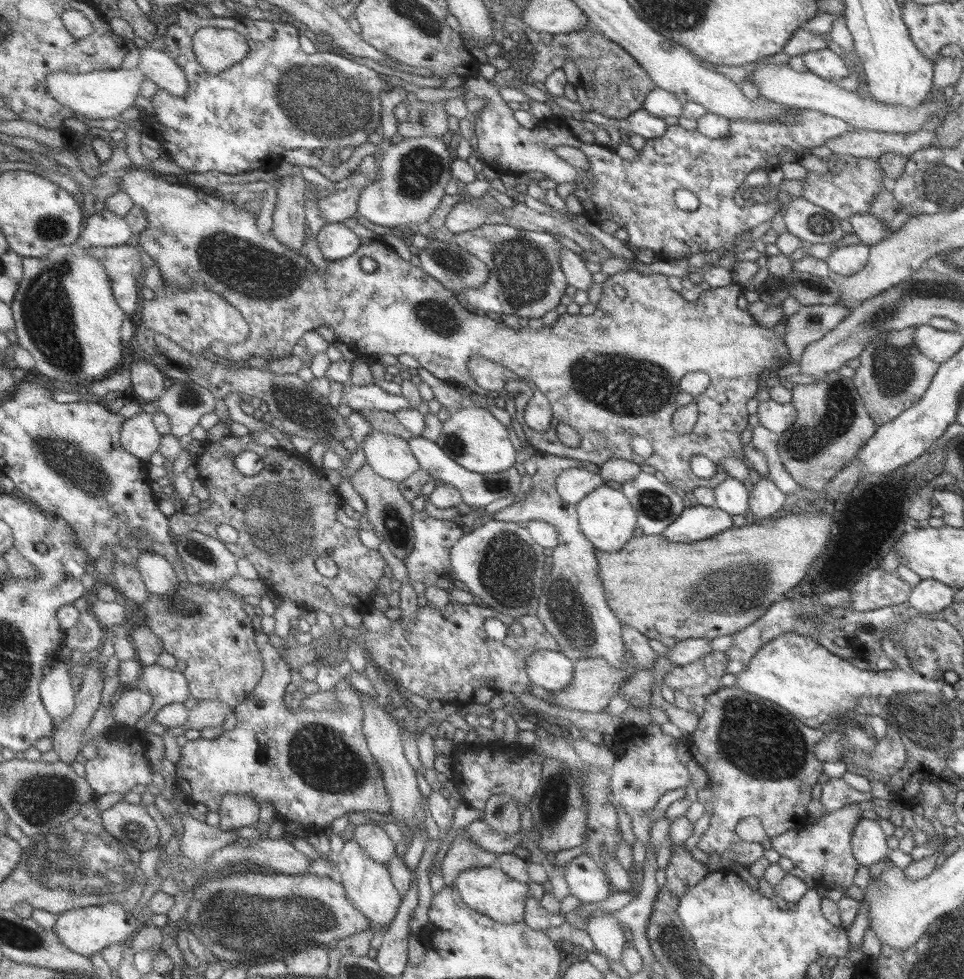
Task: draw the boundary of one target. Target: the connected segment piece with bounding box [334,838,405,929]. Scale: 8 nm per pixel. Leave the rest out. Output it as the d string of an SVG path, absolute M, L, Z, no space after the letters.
M354 838L348 841L340 855L334 858L341 883L349 891L353 903L370 919L371 928L390 926L396 920L405 898L395 885L388 865L378 862Z

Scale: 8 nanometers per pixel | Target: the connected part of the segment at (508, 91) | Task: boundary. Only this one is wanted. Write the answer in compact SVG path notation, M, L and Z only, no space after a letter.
M591 25L578 32L570 34L552 34L553 39L550 45L542 40L533 44L530 58L533 60L530 73L520 90L517 88L501 88L501 98L506 103L531 102L530 98L523 92L525 85L533 85L534 82L544 83L548 76L555 70L562 69L564 60L572 58L578 66L580 79L579 84L586 91L590 100L592 111L615 121L626 120L636 110L641 110L645 104L646 96L655 90L656 86L649 76L642 70L641 66L621 46L614 44L610 39L604 38Z

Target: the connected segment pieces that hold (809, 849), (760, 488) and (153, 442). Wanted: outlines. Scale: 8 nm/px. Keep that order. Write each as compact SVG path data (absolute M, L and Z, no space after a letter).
M849 804L831 813L825 814L802 830L785 832L771 840L771 849L780 856L790 858L796 868L812 876L813 880L820 880L820 886L824 888L854 888L854 878L862 866L854 858L852 853L852 833L854 826L861 820L861 812L858 805Z
M770 477L761 478L754 483L752 493L749 496L750 512L756 518L778 518L778 512L784 508L785 494L776 487Z
M144 411L127 419L122 431L122 442L126 449L138 458L150 460L161 449L164 435L158 430L152 413Z

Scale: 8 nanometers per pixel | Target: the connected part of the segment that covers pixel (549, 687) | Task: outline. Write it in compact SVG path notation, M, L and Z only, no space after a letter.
M536 650L526 663L530 680L548 692L558 693L572 682L576 661L554 650Z

